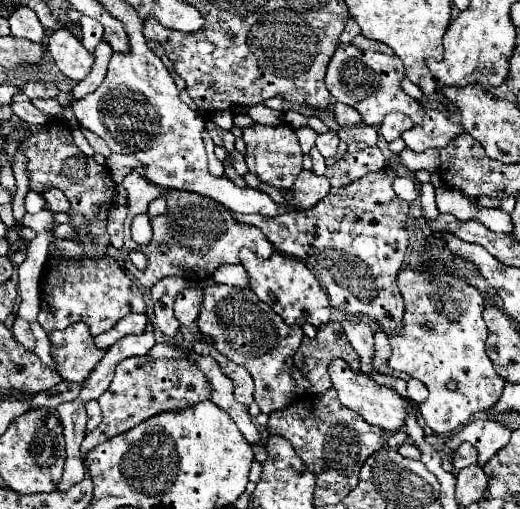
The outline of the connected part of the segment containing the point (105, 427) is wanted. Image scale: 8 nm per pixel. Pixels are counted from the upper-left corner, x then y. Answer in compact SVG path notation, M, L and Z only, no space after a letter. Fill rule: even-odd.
M149 355L143 357L129 357L117 365L115 379L109 389L99 397L99 405L103 411L103 421L97 429L85 435L81 445L81 453L85 455L91 447L129 431L131 427L139 425L141 421L163 413L163 411L181 411L201 403L209 397L211 389L205 381L205 375L197 369L197 365L189 359L153 359Z

